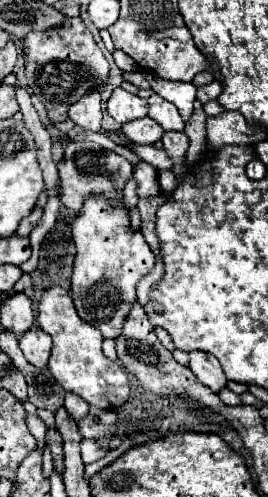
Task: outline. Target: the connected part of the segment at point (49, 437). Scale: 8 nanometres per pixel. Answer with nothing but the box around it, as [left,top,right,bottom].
[45,428,65,474]

